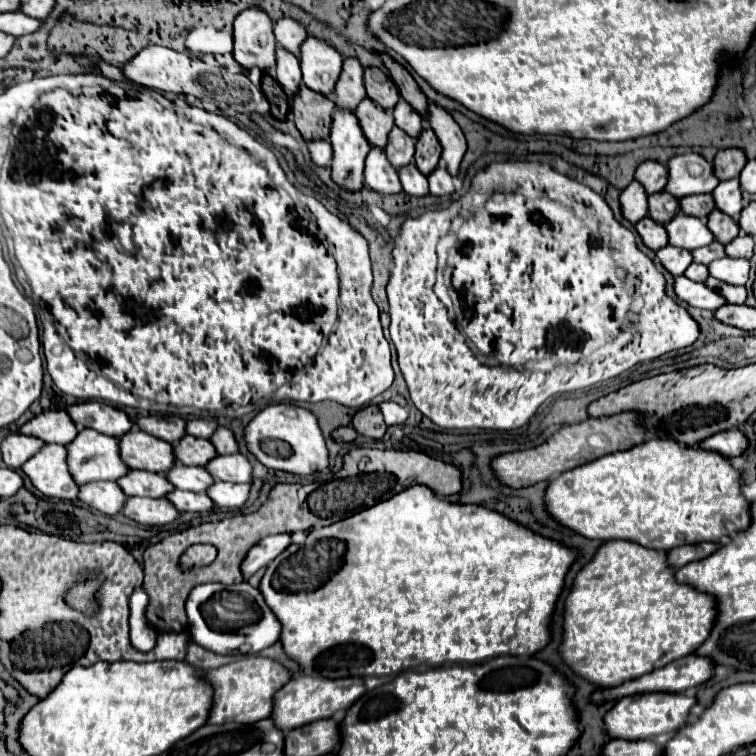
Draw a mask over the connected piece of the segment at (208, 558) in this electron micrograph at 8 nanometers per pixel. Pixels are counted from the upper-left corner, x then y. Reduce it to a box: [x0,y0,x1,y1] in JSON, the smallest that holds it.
[181,544,217,568]

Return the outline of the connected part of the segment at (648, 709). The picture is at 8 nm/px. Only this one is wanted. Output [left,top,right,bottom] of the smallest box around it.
[603,692,695,740]

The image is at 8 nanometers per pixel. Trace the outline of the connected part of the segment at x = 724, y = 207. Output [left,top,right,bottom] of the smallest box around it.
[713,180,743,218]

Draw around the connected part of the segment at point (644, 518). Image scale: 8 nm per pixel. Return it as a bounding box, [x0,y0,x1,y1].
[545,438,751,552]

